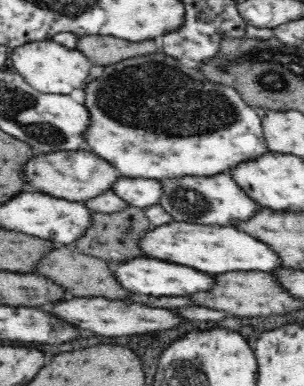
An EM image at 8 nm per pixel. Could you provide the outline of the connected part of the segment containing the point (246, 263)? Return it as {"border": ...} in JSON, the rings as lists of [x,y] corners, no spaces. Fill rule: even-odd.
{"border":[[[173,222],[161,227],[154,226],[145,237],[139,239],[141,248],[149,257],[165,261],[177,261],[181,265],[193,266],[195,269],[223,275],[231,271],[275,271],[283,269],[281,257],[263,241],[251,237],[245,231],[235,227],[215,227],[197,225],[187,222]]]}

